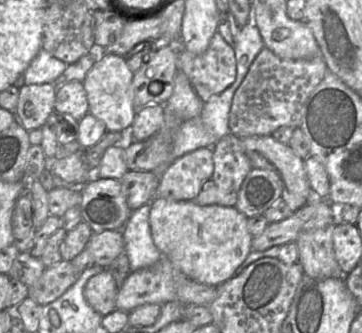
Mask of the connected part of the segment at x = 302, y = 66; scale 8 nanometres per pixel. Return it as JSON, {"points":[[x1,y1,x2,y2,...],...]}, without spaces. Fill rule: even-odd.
{"points":[[264,47,252,62,244,80,235,91,229,113,229,131,239,138,251,136,271,136,280,127,296,128,300,126,303,107,308,96,323,80,329,71,322,52,321,56,311,59,289,60,276,56,268,48]]}

